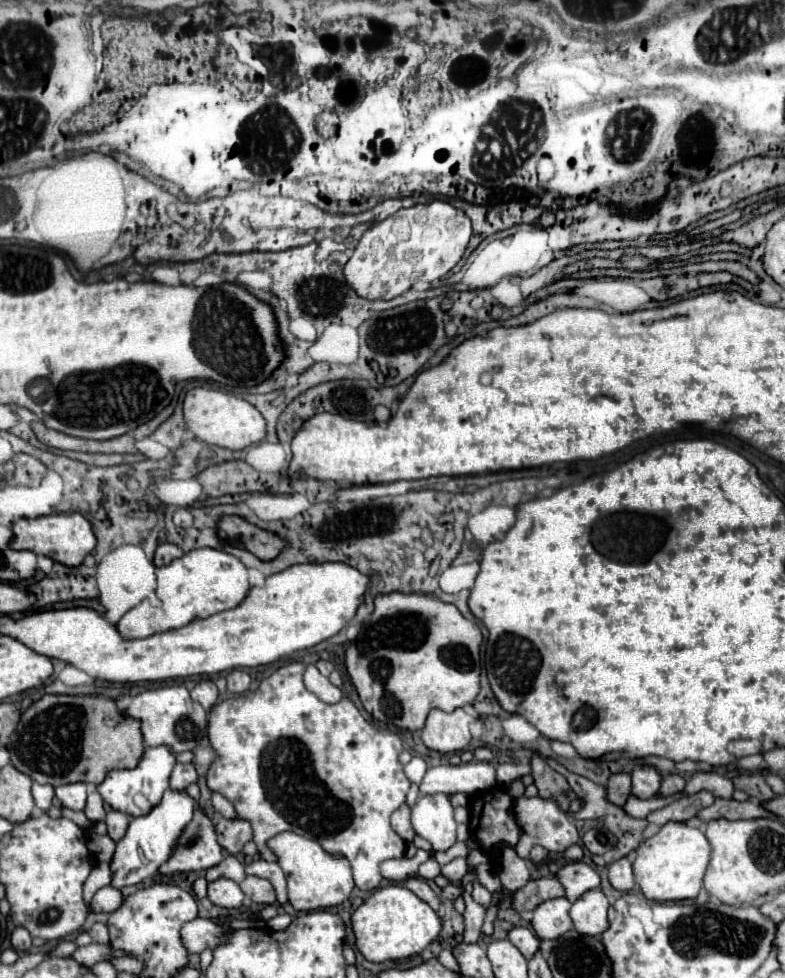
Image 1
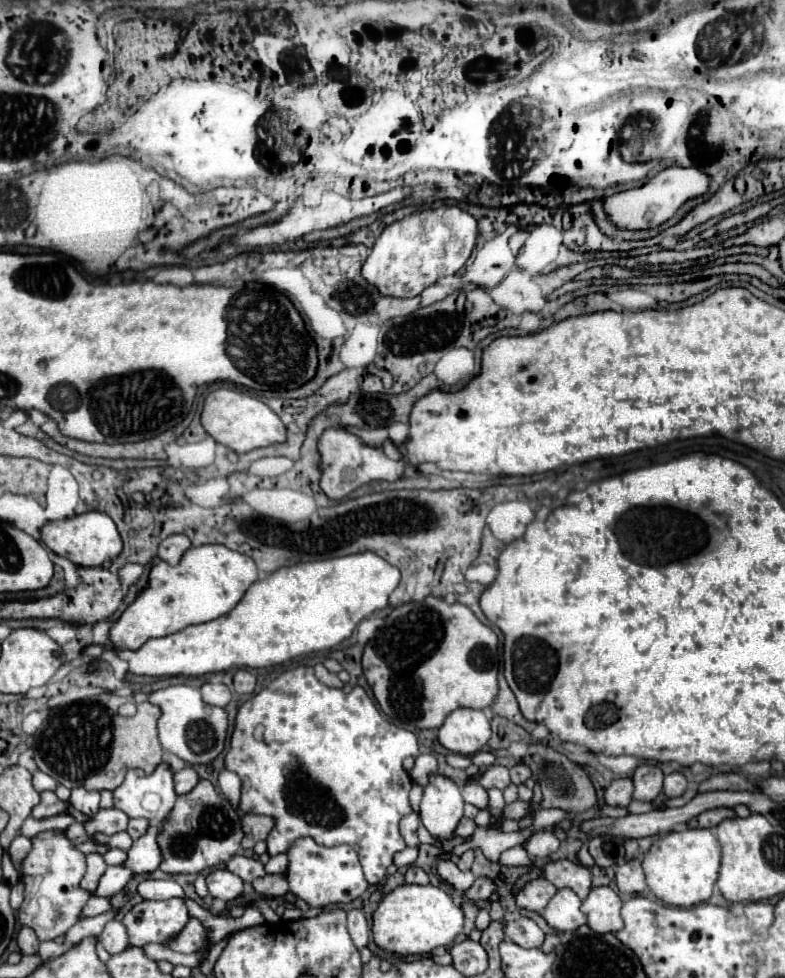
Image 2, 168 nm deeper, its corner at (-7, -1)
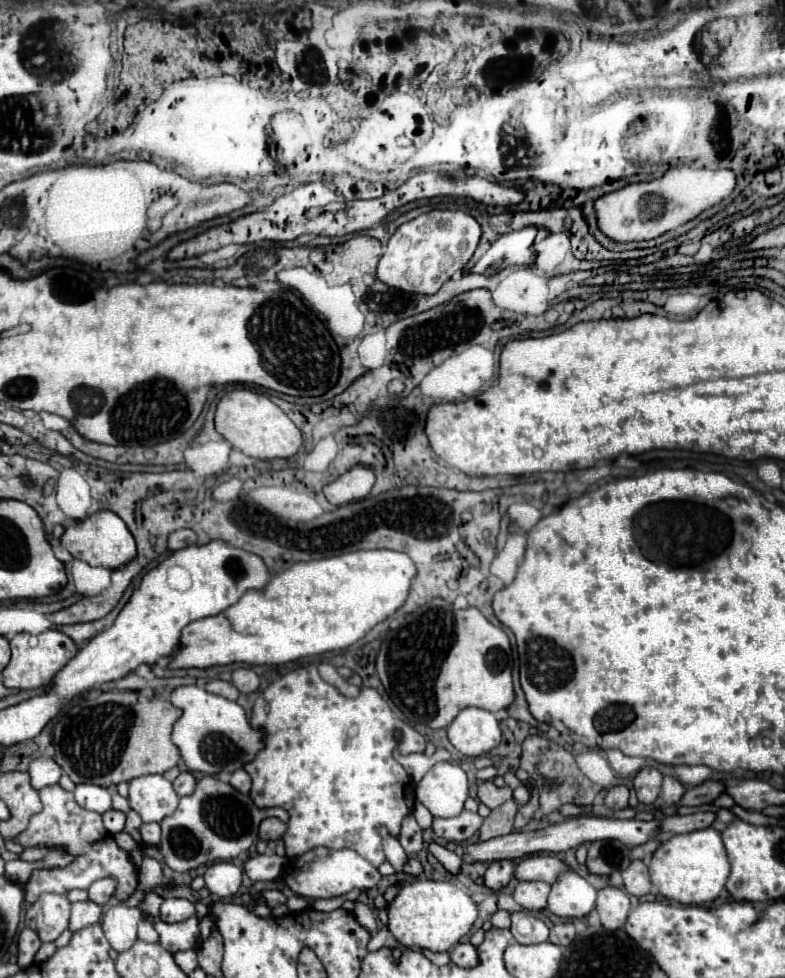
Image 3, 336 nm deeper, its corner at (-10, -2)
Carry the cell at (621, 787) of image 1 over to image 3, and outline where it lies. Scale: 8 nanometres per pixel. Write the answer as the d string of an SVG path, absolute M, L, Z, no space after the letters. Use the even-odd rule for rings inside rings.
M618 784L618 786L614 786L614 788L608 790L608 794L606 794L606 798L604 798L604 804L606 804L608 808L612 808L612 810L626 808L626 806L628 806L628 794L630 794L628 786Z

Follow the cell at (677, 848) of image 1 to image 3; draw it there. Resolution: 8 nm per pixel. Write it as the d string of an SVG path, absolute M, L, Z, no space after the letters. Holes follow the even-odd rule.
M714 828L696 830L690 834L676 834L664 842L652 856L650 862L650 880L658 892L678 904L706 904L718 898L724 890L726 878L730 874L730 864L726 848L720 834Z

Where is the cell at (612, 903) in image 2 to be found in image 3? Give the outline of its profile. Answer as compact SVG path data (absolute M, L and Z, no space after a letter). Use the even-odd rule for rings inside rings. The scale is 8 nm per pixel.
M616 886L600 888L596 898L596 910L600 914L604 930L620 930L626 924L626 916L630 912L630 898Z

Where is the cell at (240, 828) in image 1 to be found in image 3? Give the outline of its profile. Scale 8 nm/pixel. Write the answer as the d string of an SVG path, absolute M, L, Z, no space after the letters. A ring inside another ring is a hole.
M268 816L262 820L260 828L258 828L258 840L280 840L282 834L286 832L286 822L274 818L274 816Z

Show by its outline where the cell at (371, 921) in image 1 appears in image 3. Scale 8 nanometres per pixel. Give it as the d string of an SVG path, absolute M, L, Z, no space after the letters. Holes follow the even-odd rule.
M416 880L400 888L388 906L388 930L406 948L446 952L466 936L478 916L472 898L450 882Z

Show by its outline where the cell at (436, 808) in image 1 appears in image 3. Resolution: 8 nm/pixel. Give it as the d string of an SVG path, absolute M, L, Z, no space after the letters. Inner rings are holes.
M436 762L416 784L416 800L422 802L434 818L458 816L468 798L466 772L452 762Z

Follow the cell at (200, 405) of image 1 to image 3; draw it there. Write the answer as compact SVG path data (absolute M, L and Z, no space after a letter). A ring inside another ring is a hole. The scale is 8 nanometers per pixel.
M236 388L216 406L216 430L232 444L232 448L260 460L290 458L302 446L302 434L294 422L269 398L268 390Z

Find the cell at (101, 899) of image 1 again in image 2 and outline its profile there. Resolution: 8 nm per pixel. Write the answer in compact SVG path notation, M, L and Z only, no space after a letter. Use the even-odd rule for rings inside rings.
M91 895L89 901L87 901L87 905L83 907L83 917L95 917L95 915L101 915L101 913L105 913L105 911L109 911L109 909L111 909L109 899Z

